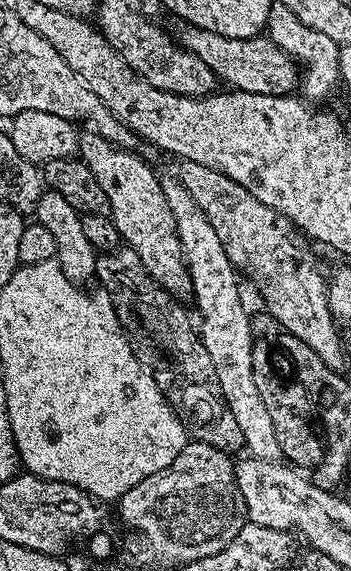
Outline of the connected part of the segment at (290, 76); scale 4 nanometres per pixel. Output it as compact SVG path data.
M186 26L184 30L184 46L195 53L195 57L199 57L199 61L203 61L203 65L209 67L214 76L218 75L231 83L229 85L232 88L252 94L279 96L288 96L293 91L293 83L297 81L296 66L288 54L281 51L270 38L231 39L191 26Z

